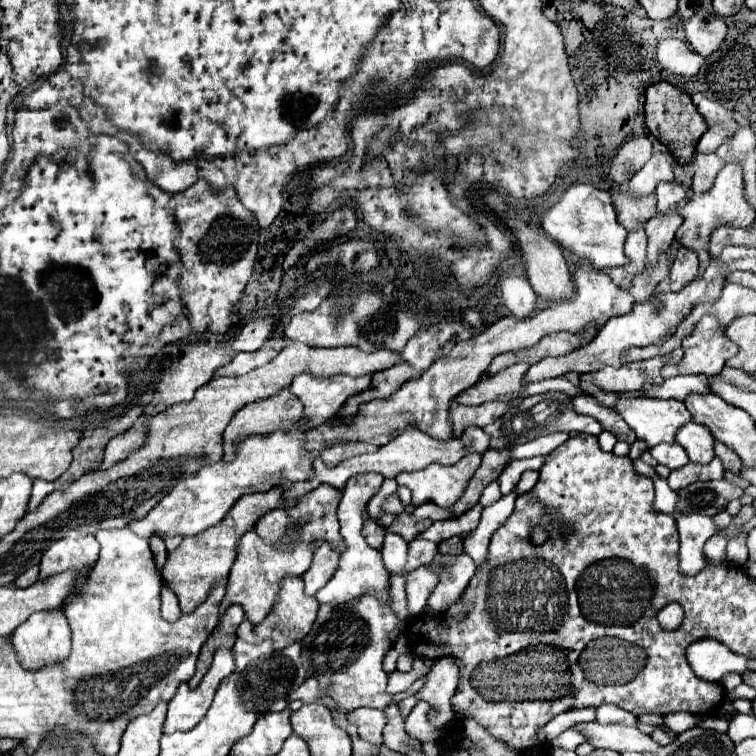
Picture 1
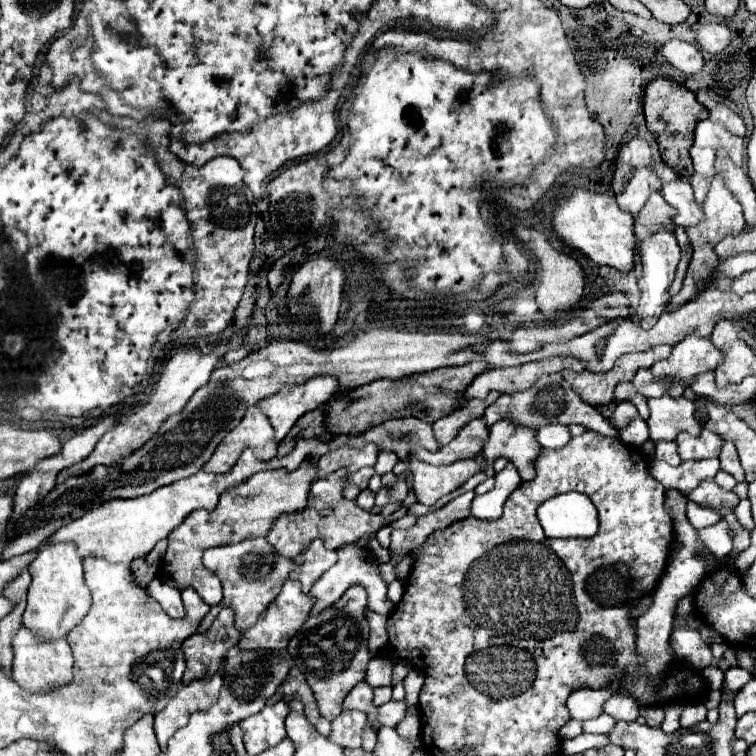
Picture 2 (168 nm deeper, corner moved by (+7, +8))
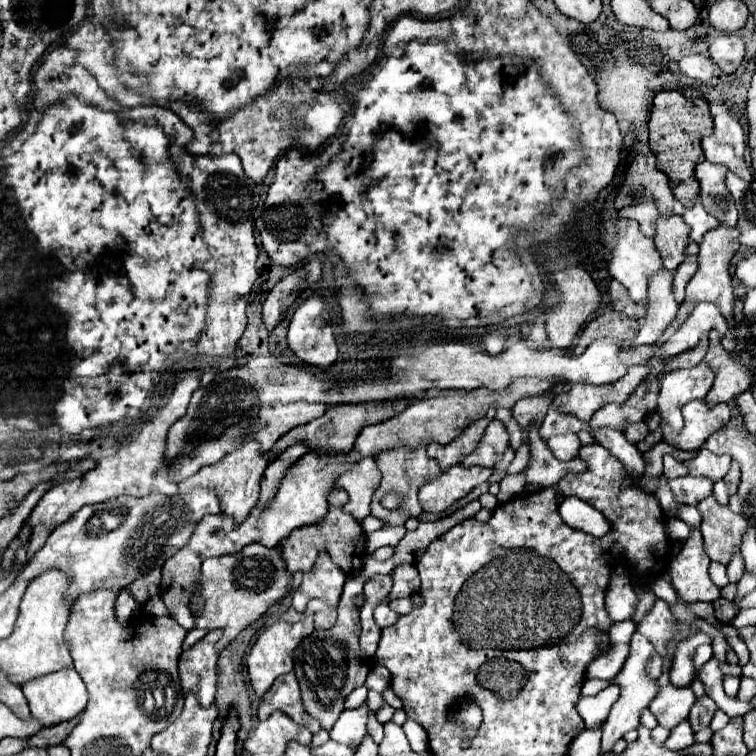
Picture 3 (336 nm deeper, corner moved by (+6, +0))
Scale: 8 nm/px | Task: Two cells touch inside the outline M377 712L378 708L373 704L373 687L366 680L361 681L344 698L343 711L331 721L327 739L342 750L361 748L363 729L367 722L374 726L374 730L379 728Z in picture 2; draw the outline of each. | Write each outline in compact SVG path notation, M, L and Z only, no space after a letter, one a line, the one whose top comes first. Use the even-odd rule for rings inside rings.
M366 680L355 685L353 690L346 695L343 701L343 709L366 713L367 720L374 726L374 730L379 728L379 723L376 722L378 708L373 704L373 687Z
M343 709L340 715L331 721L331 730L327 739L339 745L342 750L361 748L363 729L367 722L366 713Z

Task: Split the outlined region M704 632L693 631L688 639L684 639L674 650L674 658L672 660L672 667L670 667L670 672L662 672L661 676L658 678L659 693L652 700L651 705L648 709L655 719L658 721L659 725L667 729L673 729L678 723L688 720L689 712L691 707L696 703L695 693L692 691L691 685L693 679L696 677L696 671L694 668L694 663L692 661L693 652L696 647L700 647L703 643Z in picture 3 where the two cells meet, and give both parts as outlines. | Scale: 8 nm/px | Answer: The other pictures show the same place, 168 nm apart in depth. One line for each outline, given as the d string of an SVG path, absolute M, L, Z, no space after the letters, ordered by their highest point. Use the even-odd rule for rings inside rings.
M693 631L688 639L684 639L674 650L674 658L672 667L670 667L669 677L670 682L675 687L683 688L690 687L693 679L696 677L694 663L692 661L693 652L696 647L700 647L703 643L704 632Z
M669 671L658 678L659 693L648 709L659 725L673 729L678 723L688 720L691 707L696 703L691 687L675 687L670 682Z

